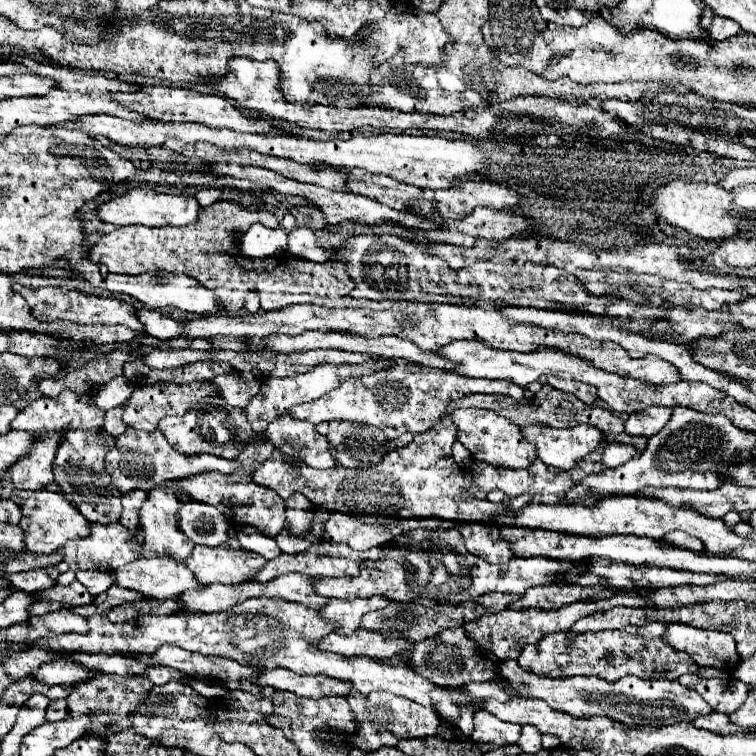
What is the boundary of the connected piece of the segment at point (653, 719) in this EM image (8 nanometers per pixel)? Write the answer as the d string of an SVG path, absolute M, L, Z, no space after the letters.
M503 661L499 669L501 681L487 681L487 683L469 683L459 685L453 689L437 687L429 693L431 703L437 707L437 713L449 721L457 723L459 719L459 705L477 703L481 699L543 699L549 703L551 709L563 711L581 719L589 719L595 715L609 717L613 721L619 721L627 727L665 727L669 723L691 723L695 715L709 715L713 709L707 701L701 699L699 693L683 687L679 681L667 681L667 679L635 679L635 677L623 677L615 683L607 683L599 677L565 677L565 679L551 679L533 675L531 671L523 671L517 661Z

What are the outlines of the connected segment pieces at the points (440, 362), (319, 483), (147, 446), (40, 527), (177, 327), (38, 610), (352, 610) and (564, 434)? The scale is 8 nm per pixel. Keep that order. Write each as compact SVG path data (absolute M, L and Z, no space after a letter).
M377 337L371 339L371 355L385 357L385 359L407 359L419 365L431 365L437 369L453 369L455 363L445 359L439 353L423 351L415 343L401 339L401 337Z
M443 417L431 431L415 435L407 447L393 449L379 465L369 469L331 467L319 471L305 463L287 459L287 455L283 461L281 451L275 449L271 459L267 459L253 477L259 485L271 487L283 499L289 499L293 493L301 493L319 507L341 511L345 515L359 515L367 523L391 523L395 519L417 519L427 515L449 521L487 519L487 515L491 515L491 511L499 511L503 503L483 503L467 495L463 489L463 471L451 455L455 439L455 423L451 417Z
M127 429L123 435L119 435L115 441L123 443L123 451L113 451L109 455L109 475L113 477L115 487L121 493L133 491L133 489L143 489L143 491L151 491L157 485L163 485L167 481L177 481L201 471L235 471L237 463L233 461L225 461L221 457L215 455L199 455L199 457L185 457L183 453L177 453L165 439L165 435L157 429L151 433L145 431L135 431L135 429Z
M33 491L29 499L25 499L23 507L23 519L21 519L21 529L25 533L25 543L29 551L39 551L39 553L51 553L63 547L69 539L83 539L91 533L91 523L79 513L75 505L71 505L65 495L51 493L51 491Z
M143 309L139 311L139 319L143 319L145 327L147 327L147 335L157 337L157 339L175 339L181 337L181 329L183 325L173 321L171 317L165 317L159 311L151 311L151 309Z
M77 579L67 587L55 585L45 591L39 591L37 595L39 595L39 603L35 603L35 607L31 607L31 613L35 613L35 615L43 615L47 611L57 611L63 607L73 609L79 605L89 605L95 599Z
M369 597L369 599L329 599L327 607L321 611L325 619L335 623L335 631L341 635L353 635L361 627L361 617L369 611L379 611L389 605L389 599L383 597Z
M579 425L573 429L559 429L555 431L553 427L523 427L523 435L527 435L527 439L531 439L531 443L535 443L539 459L545 465L557 467L557 469L571 469L577 467L579 461L583 461L583 457L591 451L595 451L595 447L605 439L605 435L595 429L595 427L587 427L587 425Z

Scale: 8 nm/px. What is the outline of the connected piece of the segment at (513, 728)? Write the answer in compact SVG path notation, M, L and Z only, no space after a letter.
M479 709L475 713L475 731L473 731L473 741L477 741L483 751L493 751L503 745L515 745L519 741L521 727L513 723L503 723L495 715Z

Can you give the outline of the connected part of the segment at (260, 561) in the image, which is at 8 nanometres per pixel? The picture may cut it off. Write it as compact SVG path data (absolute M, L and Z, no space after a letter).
M231 545L195 547L186 560L186 566L203 585L237 585L243 581L253 581L259 567L263 567L265 563L265 557L245 549L233 549Z

